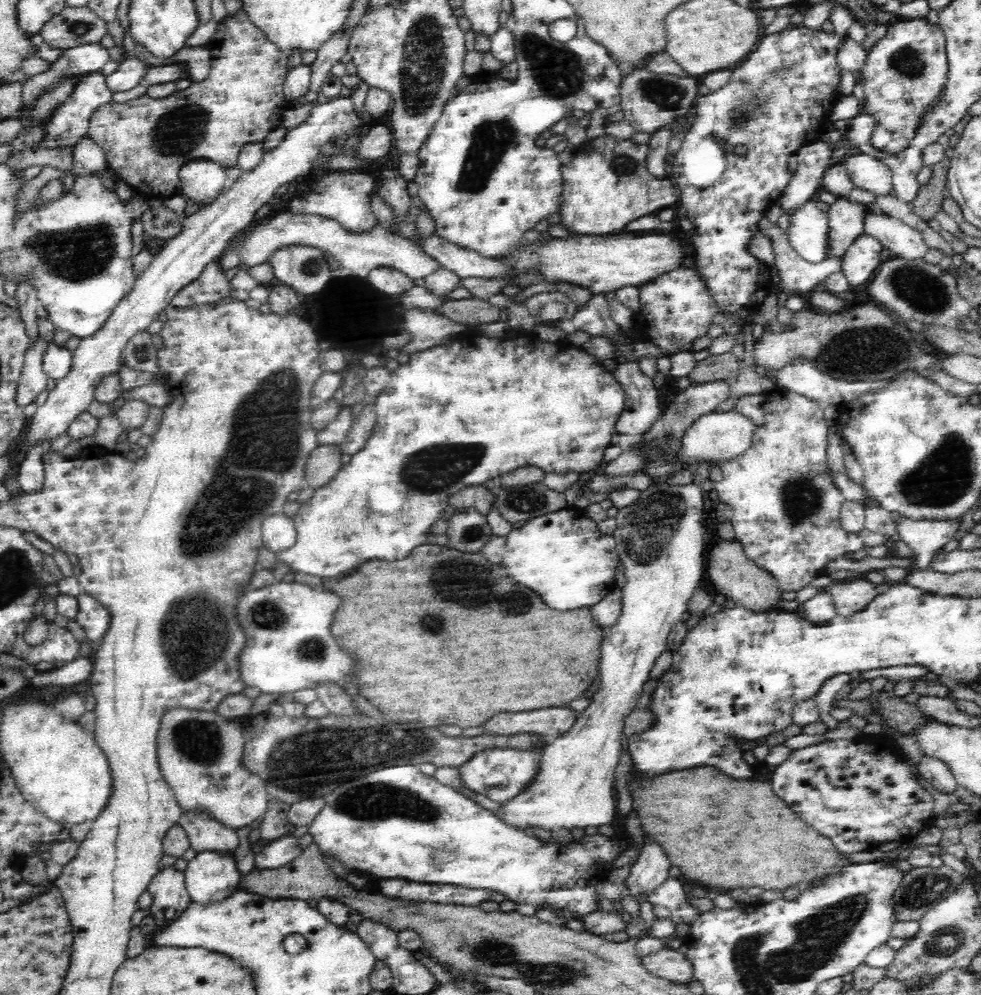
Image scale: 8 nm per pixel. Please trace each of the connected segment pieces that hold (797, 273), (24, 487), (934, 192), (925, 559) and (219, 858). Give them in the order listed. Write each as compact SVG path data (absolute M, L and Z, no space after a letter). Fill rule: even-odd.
M764 214L762 220L758 222L759 231L763 232L772 240L772 249L775 253L775 265L782 278L782 283L788 292L812 293L812 288L816 284L824 282L825 278L833 272L841 270L844 257L824 260L820 264L811 264L803 260L790 245L788 235L778 227L777 223L772 223Z
M40 443L39 446L30 447L27 454L21 456L18 460L17 479L20 483L20 490L24 493L32 494L42 488L45 479L44 461L42 456L50 452L50 444Z
M944 158L941 162L931 166L933 176L926 186L921 186L916 198L910 203L913 212L922 217L926 222L942 208L942 200L946 198L947 173L951 160Z
M900 517L895 527L902 542L912 550L909 567L924 570L929 568L935 550L954 538L961 524L958 520L912 520Z
M197 852L196 856L183 866L188 894L194 902L212 904L213 901L226 900L238 889L241 873L237 870L234 856L223 852Z

